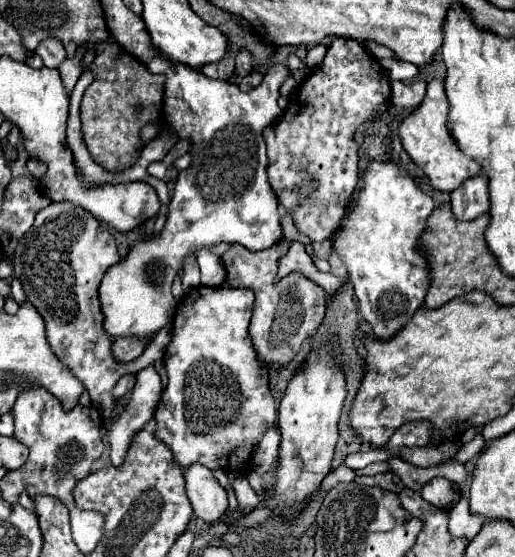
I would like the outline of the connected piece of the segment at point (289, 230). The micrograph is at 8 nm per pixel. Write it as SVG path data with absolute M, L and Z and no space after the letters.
M285 214L281 221L281 228L283 236L286 240L290 242L299 241L304 245L308 245L311 243L310 239L305 235L301 234L295 227L292 217L288 214Z

